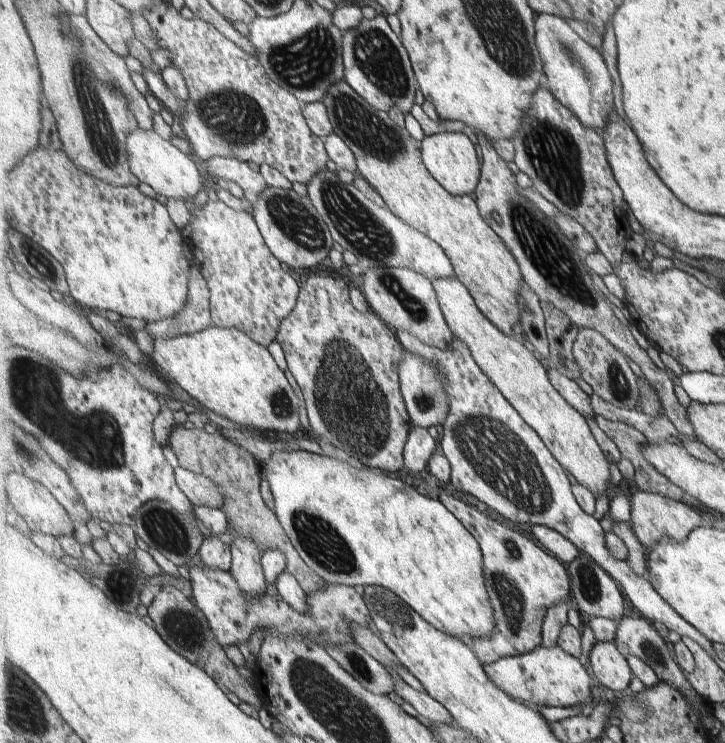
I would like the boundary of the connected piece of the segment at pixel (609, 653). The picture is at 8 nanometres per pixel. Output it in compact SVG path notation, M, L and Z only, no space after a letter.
M597 641L589 655L593 675L606 689L622 692L627 690L634 671L614 642Z

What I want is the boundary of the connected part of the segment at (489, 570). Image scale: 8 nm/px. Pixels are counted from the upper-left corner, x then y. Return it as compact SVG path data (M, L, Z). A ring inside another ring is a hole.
M442 491L439 500L470 531L483 554L484 582L496 627L488 637L472 638L474 654L487 666L504 657L533 651L544 642L542 627L550 608L562 601L574 606L568 570L556 556L547 554L525 534L501 525L499 520L483 514L474 506Z

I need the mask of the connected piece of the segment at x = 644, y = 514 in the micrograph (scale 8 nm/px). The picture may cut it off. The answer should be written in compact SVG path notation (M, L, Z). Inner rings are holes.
M639 490L629 500L632 504L632 522L635 535L647 550L651 549L664 537L683 541L691 535L693 530L705 524L703 518L693 507L683 503L681 500L676 500L654 491Z

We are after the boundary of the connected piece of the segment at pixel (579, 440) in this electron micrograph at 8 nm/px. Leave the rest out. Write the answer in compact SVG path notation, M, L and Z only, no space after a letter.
M457 276L440 277L432 284L452 334L469 348L472 358L483 373L499 388L527 424L542 436L550 452L579 484L590 490L595 497L605 492L611 478L609 460L600 450L586 416L575 409L550 382L545 366L541 360L537 360L532 348L526 342L516 340L515 336L507 335L491 322Z

